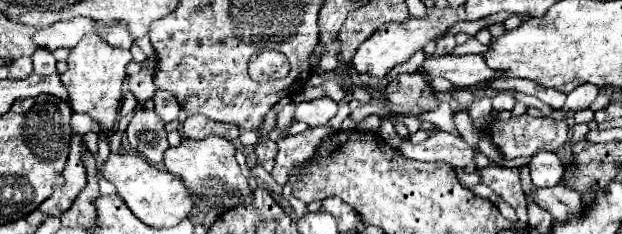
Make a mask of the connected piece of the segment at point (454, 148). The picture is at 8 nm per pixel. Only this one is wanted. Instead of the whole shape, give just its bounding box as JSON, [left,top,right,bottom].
[399,131,472,167]

